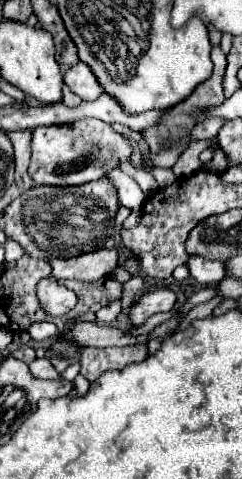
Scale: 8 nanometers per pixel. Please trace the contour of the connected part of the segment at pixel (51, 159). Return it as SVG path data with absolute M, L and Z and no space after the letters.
M83 119L71 125L51 125L37 127L33 131L33 155L29 165L29 175L37 185L83 185L95 181L113 169L119 169L123 161L131 159L131 145L115 133L107 123L99 119Z

